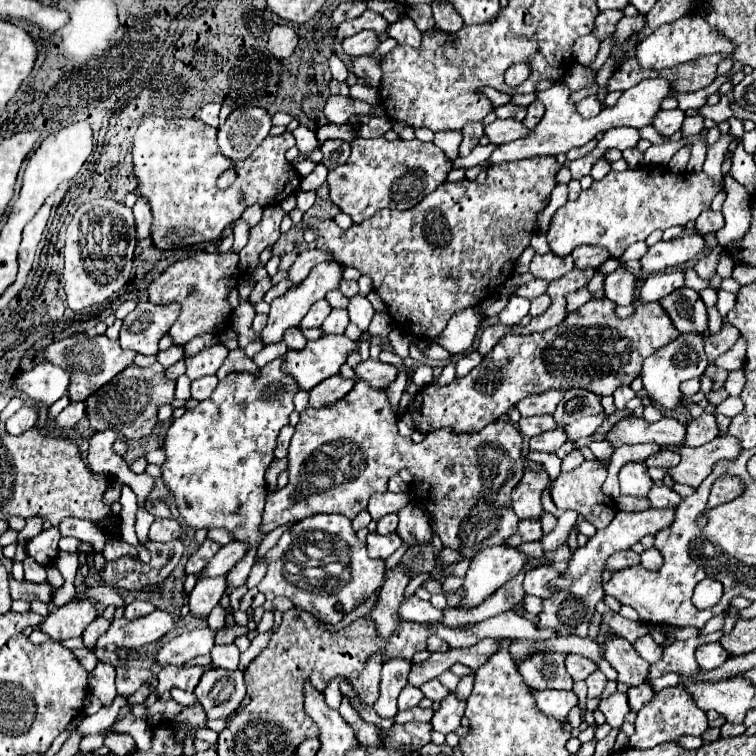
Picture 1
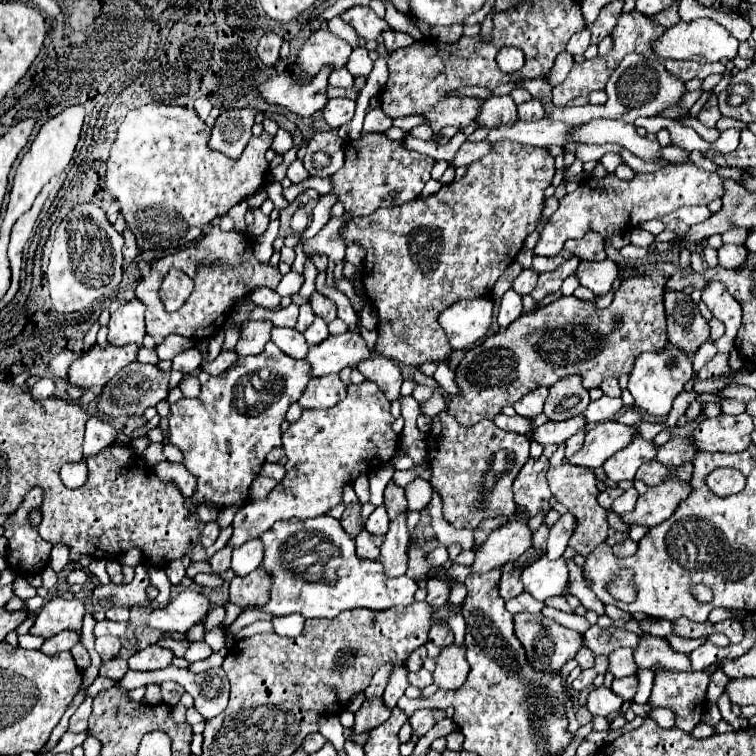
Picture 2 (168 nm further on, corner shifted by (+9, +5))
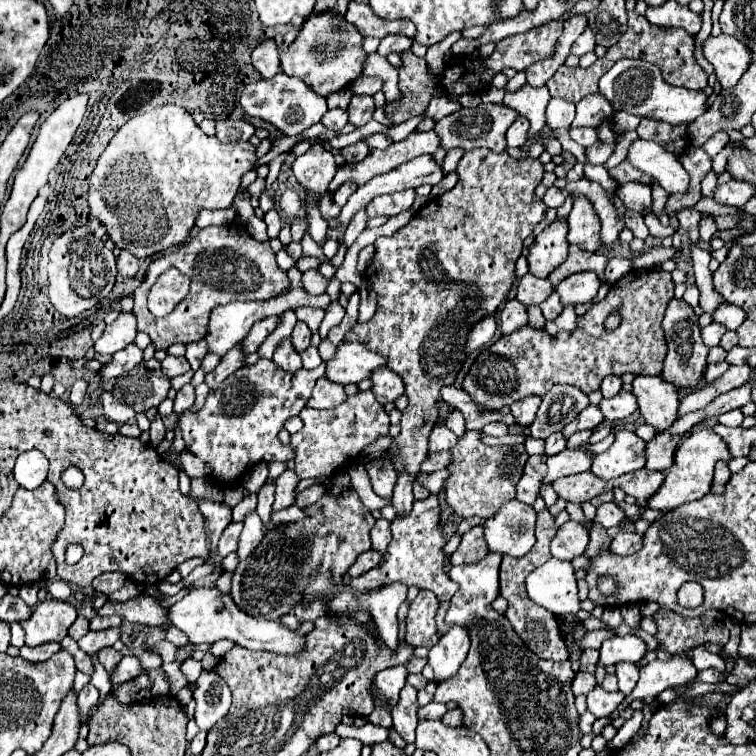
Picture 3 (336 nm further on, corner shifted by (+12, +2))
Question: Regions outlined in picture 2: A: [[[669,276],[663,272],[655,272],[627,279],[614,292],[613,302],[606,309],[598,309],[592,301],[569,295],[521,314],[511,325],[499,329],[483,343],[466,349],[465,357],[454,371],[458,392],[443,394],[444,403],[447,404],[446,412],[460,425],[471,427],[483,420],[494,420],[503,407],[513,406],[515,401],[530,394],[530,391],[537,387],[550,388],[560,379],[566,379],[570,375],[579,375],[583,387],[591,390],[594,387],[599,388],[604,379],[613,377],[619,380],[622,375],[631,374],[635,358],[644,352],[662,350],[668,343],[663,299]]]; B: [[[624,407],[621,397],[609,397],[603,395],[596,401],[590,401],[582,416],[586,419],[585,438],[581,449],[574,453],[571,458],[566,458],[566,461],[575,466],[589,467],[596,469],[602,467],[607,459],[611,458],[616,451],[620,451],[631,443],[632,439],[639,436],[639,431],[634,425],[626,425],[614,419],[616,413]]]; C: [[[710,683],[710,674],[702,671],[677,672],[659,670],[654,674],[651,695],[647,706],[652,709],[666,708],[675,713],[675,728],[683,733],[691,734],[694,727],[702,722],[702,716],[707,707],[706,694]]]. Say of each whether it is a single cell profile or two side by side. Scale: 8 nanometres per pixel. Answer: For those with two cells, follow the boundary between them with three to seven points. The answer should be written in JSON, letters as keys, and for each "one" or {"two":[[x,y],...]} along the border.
{"A":"one","B":{"two":[[614,419],[604,420],[587,428]]},"C":"one"}

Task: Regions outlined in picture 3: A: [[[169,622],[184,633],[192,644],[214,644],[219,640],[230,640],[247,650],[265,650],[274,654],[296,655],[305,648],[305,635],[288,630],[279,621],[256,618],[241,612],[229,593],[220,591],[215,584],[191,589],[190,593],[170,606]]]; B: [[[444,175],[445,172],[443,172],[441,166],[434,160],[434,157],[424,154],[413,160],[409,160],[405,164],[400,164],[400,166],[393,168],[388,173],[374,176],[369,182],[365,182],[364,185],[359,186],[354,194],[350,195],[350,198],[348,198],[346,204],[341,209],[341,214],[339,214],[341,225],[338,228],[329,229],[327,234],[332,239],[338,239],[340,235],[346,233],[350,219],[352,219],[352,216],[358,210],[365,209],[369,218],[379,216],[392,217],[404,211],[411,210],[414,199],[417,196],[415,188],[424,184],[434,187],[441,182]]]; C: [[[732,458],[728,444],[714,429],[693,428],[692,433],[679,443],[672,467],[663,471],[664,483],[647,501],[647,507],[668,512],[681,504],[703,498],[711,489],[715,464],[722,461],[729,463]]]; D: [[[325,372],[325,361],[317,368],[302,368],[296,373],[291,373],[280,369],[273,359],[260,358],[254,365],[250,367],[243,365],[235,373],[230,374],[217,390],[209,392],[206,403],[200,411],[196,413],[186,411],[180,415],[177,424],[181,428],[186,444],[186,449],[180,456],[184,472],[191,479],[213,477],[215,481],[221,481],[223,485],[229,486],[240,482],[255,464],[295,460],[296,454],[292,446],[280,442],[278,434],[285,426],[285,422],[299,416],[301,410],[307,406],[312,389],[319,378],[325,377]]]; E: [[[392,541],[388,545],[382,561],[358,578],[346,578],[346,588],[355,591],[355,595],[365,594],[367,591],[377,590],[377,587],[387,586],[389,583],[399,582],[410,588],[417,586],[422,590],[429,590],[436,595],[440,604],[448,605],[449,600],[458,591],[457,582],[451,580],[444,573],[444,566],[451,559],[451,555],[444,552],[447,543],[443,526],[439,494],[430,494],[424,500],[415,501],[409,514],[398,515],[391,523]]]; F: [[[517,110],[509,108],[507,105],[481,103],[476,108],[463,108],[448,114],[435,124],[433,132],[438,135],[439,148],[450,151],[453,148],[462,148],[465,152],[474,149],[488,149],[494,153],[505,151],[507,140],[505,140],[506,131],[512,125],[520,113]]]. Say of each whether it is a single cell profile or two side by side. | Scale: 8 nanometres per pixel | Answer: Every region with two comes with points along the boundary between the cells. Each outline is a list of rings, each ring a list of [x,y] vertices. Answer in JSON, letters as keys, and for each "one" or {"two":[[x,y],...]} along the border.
{"A":"one","B":{"two":[[414,189],[407,188],[376,195],[365,208]]},"C":"one","D":{"two":[[185,450],[199,457],[210,469],[211,476]]},"E":"one","F":"one"}

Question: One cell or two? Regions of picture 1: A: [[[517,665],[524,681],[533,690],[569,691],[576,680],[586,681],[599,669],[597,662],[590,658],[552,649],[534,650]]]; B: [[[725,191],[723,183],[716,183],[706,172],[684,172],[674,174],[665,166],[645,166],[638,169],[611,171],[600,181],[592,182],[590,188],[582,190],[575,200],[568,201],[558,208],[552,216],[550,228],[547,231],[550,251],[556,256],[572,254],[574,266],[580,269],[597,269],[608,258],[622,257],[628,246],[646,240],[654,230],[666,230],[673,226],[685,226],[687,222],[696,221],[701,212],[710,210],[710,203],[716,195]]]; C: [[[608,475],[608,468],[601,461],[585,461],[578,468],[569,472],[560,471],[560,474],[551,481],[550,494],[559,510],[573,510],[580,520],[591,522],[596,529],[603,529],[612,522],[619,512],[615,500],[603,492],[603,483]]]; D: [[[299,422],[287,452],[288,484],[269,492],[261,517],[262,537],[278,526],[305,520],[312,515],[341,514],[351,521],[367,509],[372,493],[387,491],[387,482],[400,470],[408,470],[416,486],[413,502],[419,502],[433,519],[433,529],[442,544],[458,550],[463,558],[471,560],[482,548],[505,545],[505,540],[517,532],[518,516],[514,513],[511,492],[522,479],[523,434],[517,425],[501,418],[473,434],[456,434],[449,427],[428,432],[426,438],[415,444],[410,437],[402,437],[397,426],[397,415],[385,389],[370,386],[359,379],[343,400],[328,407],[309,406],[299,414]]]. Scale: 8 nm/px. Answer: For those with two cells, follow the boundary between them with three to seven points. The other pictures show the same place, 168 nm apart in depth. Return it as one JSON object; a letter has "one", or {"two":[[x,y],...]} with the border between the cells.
{"A":{"two":[[567,653],[564,658],[564,667],[567,673],[575,680]]},"B":{"two":[[571,253],[580,244],[594,244],[601,245],[611,255]]},"C":"one","D":"one"}

